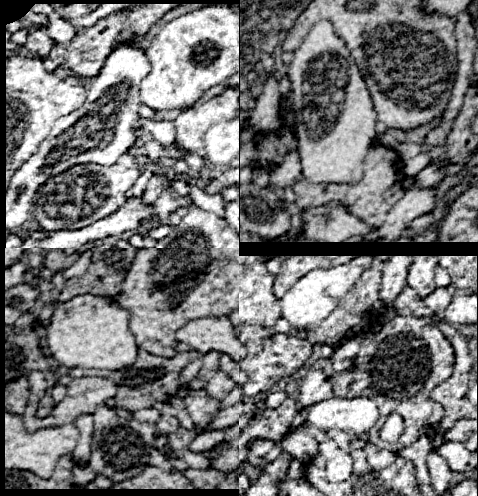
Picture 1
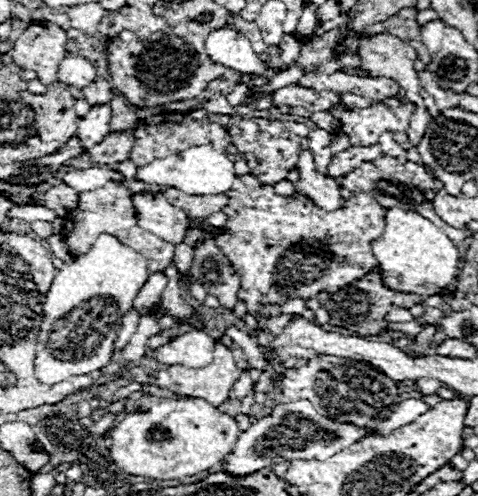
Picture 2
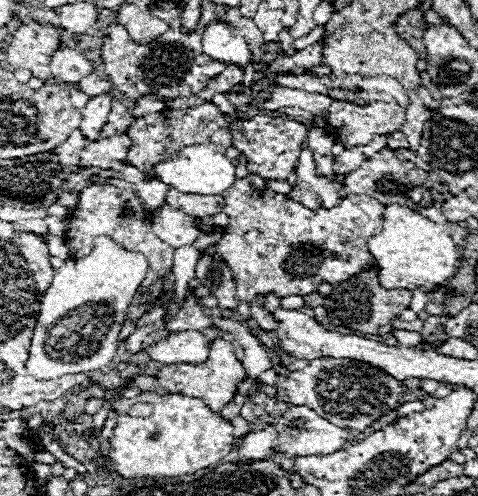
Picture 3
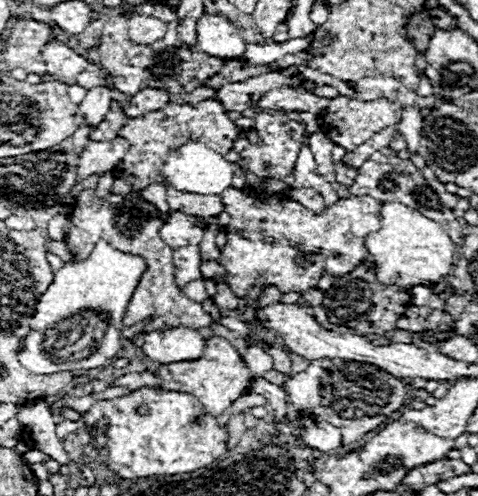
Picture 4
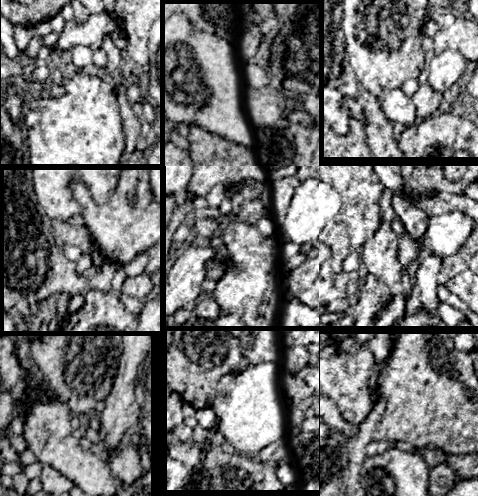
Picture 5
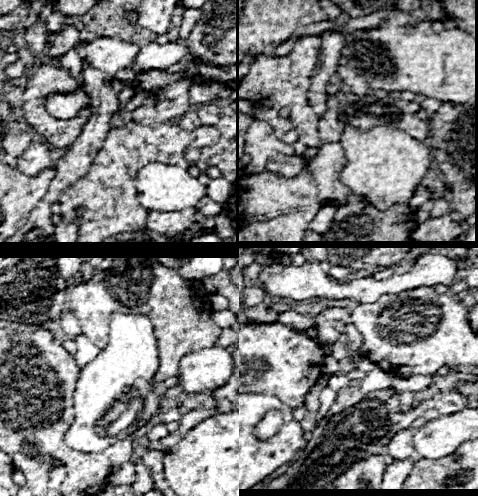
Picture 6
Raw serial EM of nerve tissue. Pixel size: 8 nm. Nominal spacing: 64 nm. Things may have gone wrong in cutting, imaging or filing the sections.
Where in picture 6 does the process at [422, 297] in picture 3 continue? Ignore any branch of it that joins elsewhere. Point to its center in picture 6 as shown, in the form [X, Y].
[422, 195]

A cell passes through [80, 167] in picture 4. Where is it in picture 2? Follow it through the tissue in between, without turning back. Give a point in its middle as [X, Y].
[117, 148]

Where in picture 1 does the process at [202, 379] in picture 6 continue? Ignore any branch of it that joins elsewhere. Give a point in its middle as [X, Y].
[223, 142]

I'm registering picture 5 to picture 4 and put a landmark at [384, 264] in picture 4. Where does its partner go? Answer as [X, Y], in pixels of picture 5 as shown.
[238, 382]

